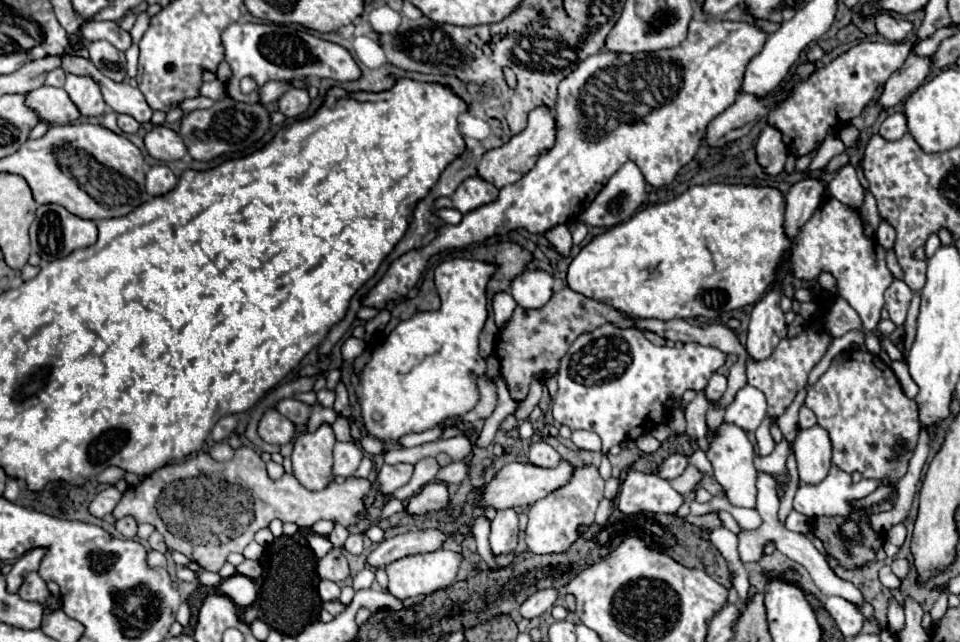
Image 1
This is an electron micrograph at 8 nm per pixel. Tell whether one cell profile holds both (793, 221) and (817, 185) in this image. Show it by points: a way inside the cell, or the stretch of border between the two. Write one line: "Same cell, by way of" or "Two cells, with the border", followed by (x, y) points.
Same cell, by way of (800, 186)

